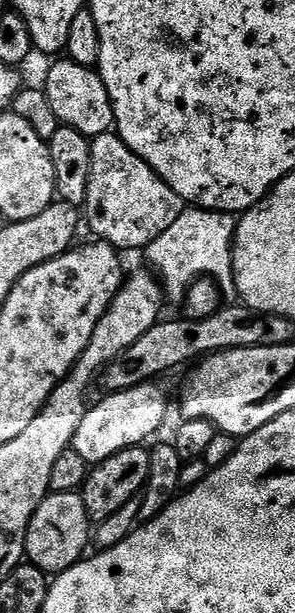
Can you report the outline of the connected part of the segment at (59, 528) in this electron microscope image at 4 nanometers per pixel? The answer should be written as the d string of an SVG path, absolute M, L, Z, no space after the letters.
M81 492L73 493L50 493L40 503L40 507L32 515L32 523L26 532L26 557L29 564L35 565L47 575L63 573L65 569L71 569L77 561L87 556L86 544L89 546L92 541L92 522L88 511L82 502Z

